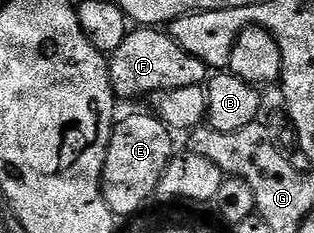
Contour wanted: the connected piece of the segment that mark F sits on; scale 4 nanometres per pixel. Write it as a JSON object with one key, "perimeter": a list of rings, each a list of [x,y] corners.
{"perimeter":[[[138,27],[127,32],[124,43],[109,54],[110,82],[115,94],[122,97],[146,97],[167,89],[202,85],[207,80],[206,64],[196,55],[188,55],[170,38],[169,32],[158,27]]]}

